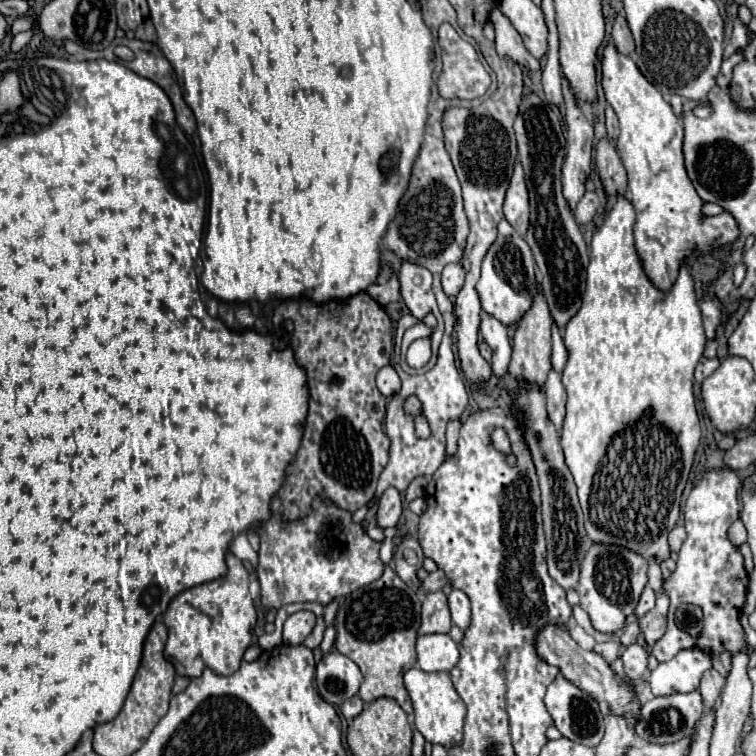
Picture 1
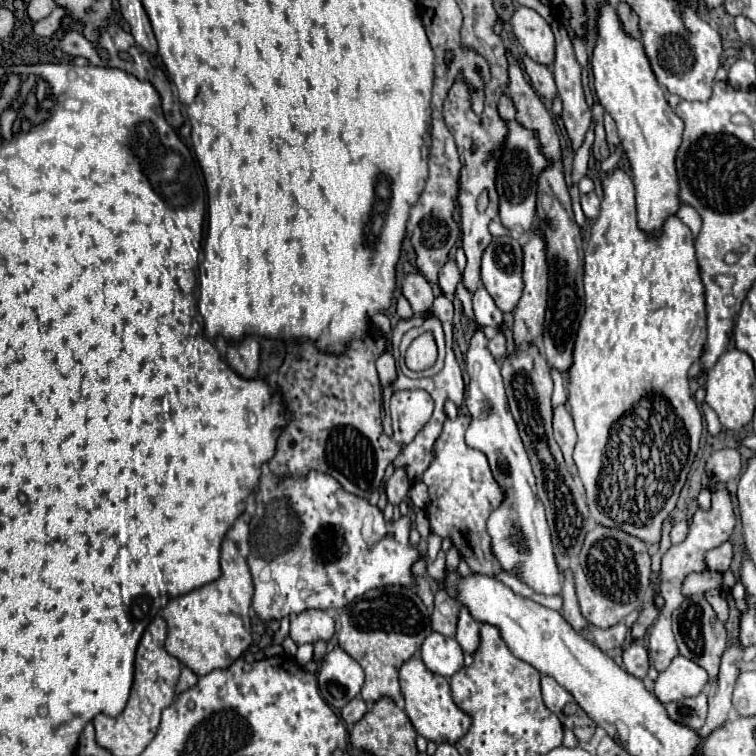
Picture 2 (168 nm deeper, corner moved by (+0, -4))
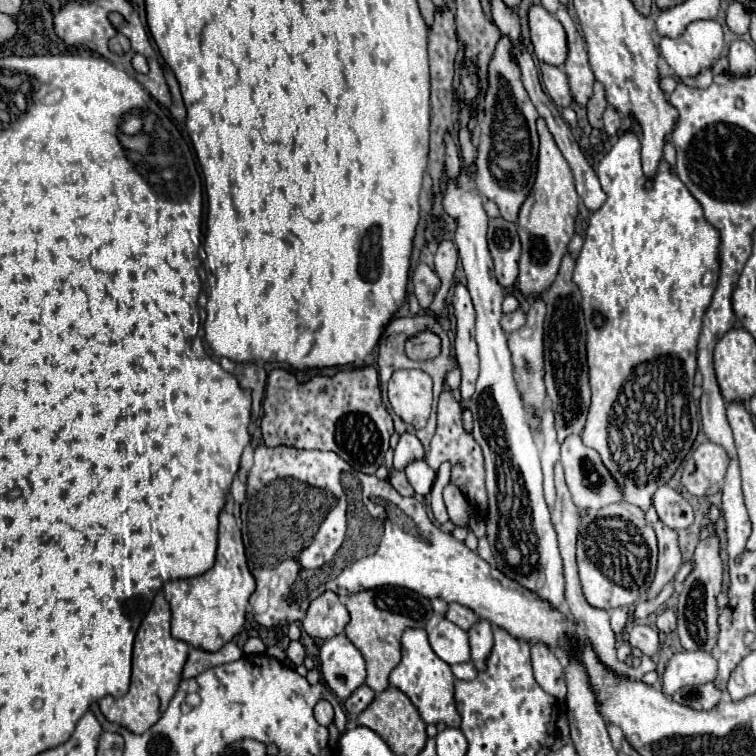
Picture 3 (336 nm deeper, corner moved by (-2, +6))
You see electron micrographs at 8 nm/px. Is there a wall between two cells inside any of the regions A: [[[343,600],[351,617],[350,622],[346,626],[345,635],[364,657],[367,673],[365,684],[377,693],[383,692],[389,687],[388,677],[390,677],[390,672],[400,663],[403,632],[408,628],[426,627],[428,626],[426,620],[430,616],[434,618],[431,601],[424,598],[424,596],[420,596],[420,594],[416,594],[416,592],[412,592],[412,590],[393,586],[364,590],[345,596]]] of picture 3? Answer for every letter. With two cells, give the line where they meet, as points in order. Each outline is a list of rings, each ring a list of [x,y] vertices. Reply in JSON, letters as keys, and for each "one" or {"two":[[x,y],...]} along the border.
{"A":"one"}

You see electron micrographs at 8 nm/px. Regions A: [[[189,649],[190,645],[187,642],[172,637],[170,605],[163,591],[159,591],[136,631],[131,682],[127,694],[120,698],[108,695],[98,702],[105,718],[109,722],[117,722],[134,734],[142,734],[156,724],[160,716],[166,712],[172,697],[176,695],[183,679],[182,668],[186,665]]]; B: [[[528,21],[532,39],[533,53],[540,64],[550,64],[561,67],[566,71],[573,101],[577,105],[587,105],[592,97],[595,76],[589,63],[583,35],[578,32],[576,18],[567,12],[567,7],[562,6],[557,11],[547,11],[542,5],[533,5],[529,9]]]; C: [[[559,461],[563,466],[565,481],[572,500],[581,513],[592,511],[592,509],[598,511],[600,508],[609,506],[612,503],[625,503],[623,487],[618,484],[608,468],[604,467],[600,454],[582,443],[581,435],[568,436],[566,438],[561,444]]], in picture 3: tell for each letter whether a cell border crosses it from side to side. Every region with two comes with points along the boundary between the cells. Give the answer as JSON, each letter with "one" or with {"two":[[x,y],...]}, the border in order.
{"A":"one","B":{"two":[[554,12],[555,17],[561,23],[567,41],[567,57],[562,67]]},"C":"one"}

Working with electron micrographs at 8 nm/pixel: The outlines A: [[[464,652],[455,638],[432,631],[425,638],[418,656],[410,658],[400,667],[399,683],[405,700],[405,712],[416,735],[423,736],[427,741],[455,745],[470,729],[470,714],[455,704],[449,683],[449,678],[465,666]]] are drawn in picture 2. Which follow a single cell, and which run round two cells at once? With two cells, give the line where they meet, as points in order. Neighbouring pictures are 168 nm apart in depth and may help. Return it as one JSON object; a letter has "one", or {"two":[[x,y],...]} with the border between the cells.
{"A":{"two":[[418,656],[430,670],[448,679]]}}

